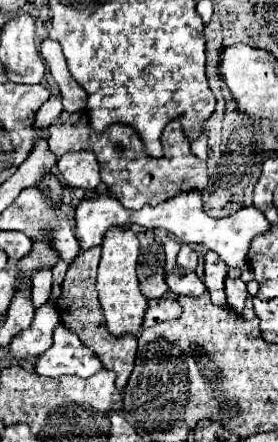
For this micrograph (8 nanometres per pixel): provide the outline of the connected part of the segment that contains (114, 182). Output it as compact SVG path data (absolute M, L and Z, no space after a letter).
M85 117L77 123L55 123L49 129L49 147L57 153L57 157L65 155L67 151L91 149L97 155L101 165L101 181L107 189L123 203L127 209L141 209L143 205L157 205L163 203L179 193L187 191L205 191L209 177L207 165L197 155L193 155L189 147L189 139L181 127L181 121L173 119L165 125L163 135L163 157L149 157L145 153L145 145L137 131L129 125L109 125L105 131L95 131Z

